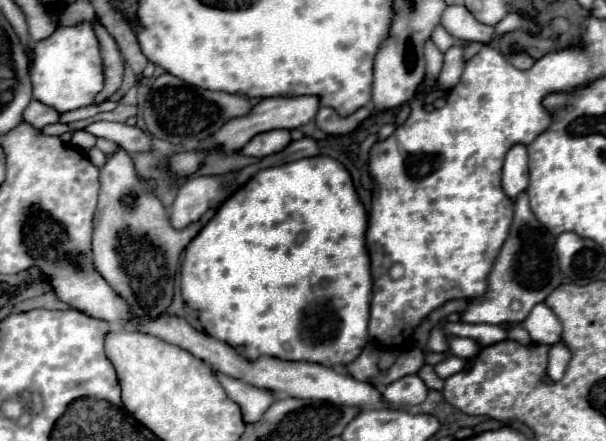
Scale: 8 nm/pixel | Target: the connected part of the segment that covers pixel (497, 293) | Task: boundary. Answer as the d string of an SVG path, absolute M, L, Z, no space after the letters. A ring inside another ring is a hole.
M520 193L514 201L514 221L510 235L490 273L490 289L486 291L486 295L468 303L468 309L462 313L462 321L500 325L518 323L526 319L530 311L530 301L538 303L540 299L546 299L552 287L558 287L562 283L562 273L558 269L558 259L554 253L554 239L556 237L550 231L546 231L546 227L542 227L542 223L538 223L534 213L530 211L528 195Z

